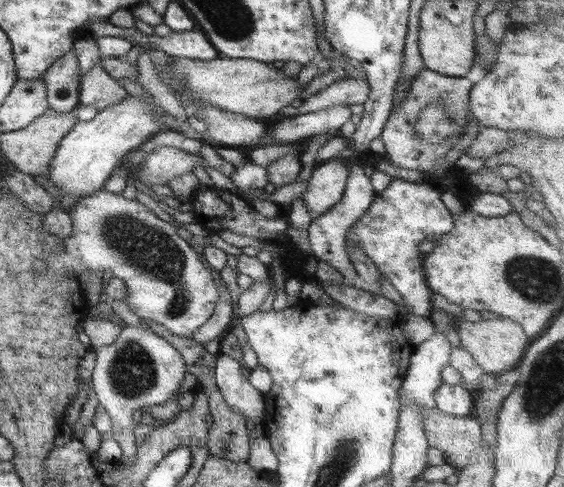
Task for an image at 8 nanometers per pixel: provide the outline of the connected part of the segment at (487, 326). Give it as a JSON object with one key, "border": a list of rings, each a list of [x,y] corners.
{"border":[[[457,318],[455,330],[462,347],[472,355],[479,367],[485,373],[494,375],[514,369],[533,340],[520,324],[510,318],[486,319],[475,323]]]}

